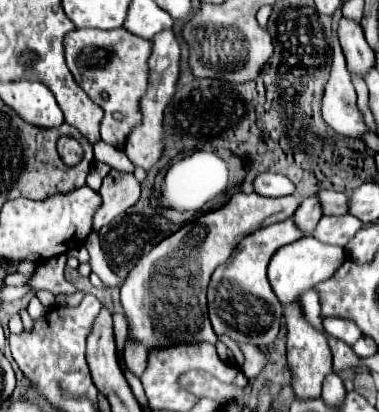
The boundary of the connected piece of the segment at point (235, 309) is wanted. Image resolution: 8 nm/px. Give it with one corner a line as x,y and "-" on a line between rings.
292,219
258,229
240,241
228,263
214,271
208,287
208,315
216,335
226,335
234,343
252,343
258,347
266,347
276,341
280,331
282,305
268,283
266,271
272,255
280,247
298,241
302,235
304,233

